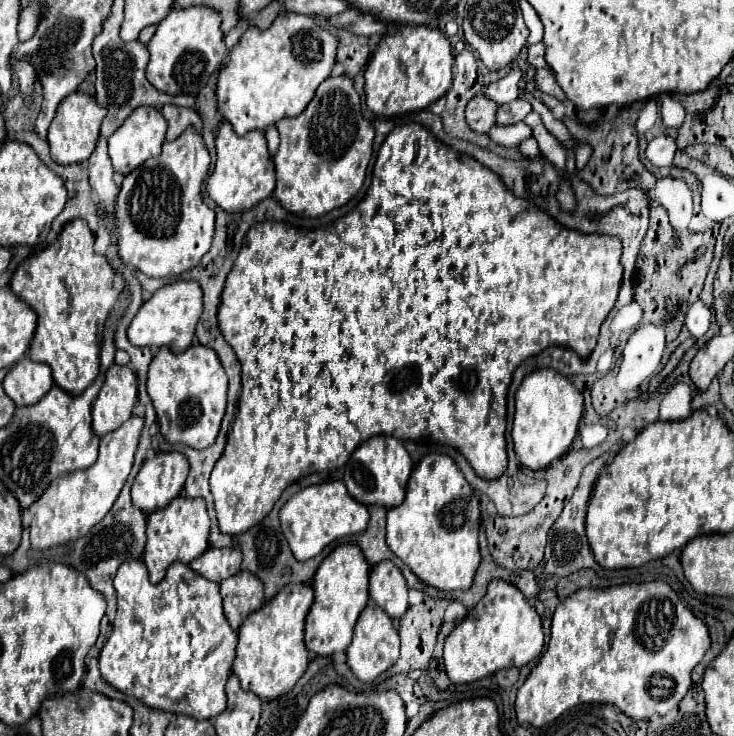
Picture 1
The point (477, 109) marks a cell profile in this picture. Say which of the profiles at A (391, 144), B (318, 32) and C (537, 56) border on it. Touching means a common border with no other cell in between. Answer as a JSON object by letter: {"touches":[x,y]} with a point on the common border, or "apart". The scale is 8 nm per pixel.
{"A":"apart","B":"apart","C":"apart"}

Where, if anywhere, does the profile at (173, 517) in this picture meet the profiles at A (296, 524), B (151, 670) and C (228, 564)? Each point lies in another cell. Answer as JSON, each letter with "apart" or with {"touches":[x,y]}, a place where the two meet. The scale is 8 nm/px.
{"A":"apart","B":{"touches":[165,571]},"C":{"touches":[199,556]}}

